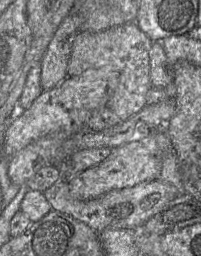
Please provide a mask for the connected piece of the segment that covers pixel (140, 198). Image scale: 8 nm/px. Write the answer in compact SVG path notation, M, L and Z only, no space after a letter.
M64 178L43 192L52 209L84 222L98 234L107 227L115 229L141 228L152 216L181 193L185 192L159 178L133 187L112 190L88 201L74 199L70 194L68 182Z

